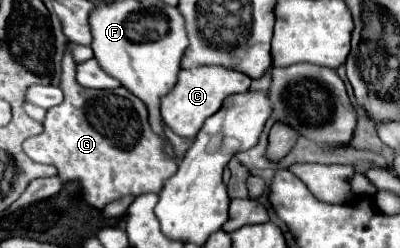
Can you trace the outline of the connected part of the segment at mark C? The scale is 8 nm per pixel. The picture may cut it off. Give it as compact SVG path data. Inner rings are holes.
M219 65L183 69L177 81L177 87L173 87L173 91L161 97L161 117L177 135L195 137L201 125L205 123L205 119L211 117L221 107L225 97L249 91L249 85L251 85L249 75L235 69L219 67Z

